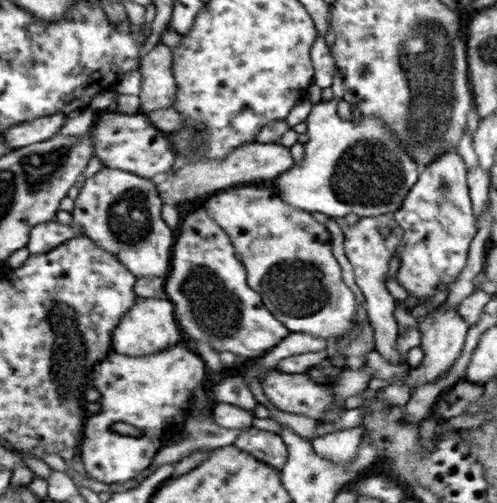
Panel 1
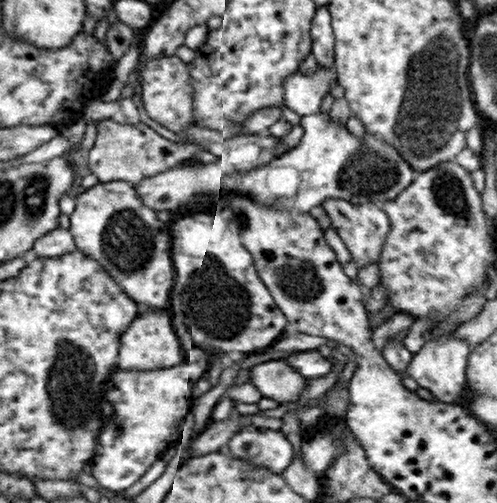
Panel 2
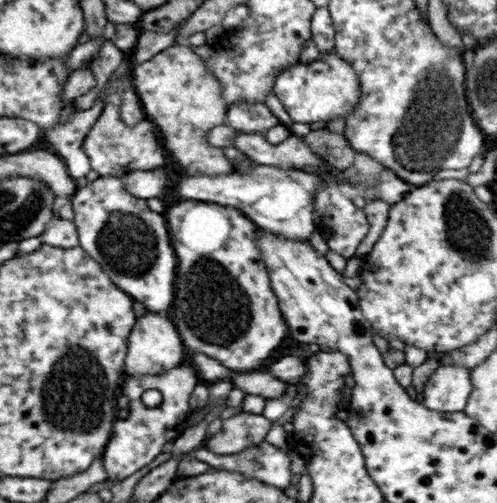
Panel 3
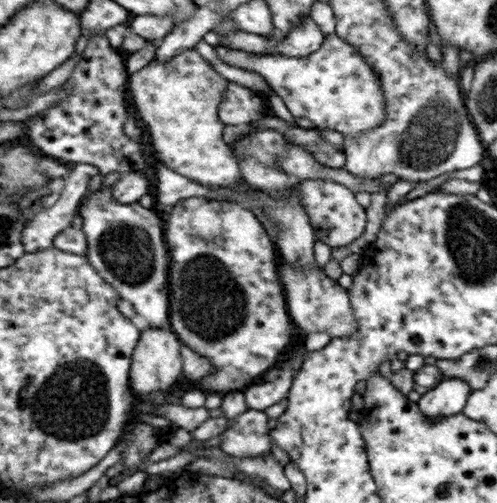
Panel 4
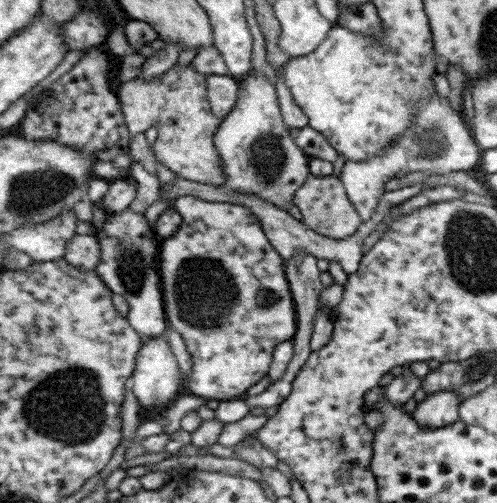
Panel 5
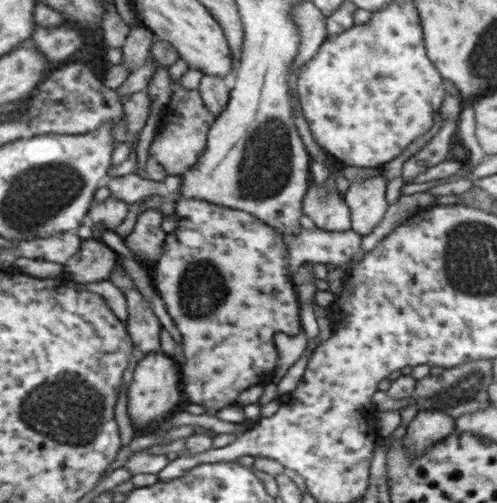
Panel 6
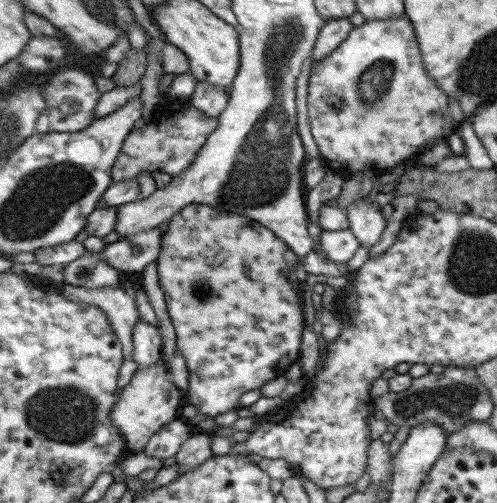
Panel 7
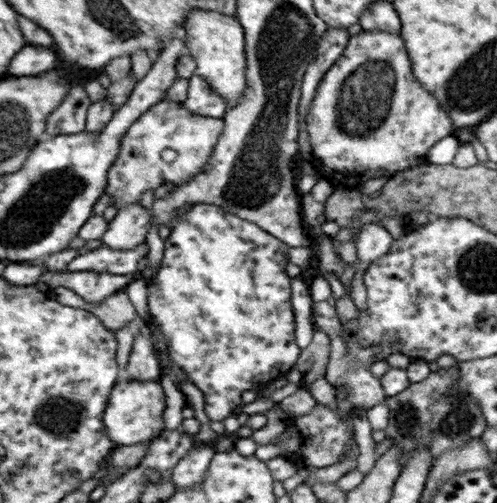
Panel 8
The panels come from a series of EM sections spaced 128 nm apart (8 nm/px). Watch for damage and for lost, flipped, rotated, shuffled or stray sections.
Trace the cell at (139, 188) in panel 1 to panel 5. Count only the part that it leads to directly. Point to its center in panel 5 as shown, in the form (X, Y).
(128, 249)

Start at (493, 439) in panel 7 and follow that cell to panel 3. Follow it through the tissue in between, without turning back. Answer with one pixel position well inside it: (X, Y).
(491, 402)

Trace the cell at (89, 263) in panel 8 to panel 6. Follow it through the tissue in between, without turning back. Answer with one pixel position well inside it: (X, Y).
(147, 241)

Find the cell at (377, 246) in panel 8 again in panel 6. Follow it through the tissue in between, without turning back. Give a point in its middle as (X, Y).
(366, 197)

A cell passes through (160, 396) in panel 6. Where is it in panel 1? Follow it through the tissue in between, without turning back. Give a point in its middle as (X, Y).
(150, 326)

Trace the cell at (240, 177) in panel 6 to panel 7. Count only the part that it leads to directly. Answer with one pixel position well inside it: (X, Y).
(250, 165)

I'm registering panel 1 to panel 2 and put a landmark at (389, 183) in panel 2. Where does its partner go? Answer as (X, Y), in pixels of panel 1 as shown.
(389, 191)

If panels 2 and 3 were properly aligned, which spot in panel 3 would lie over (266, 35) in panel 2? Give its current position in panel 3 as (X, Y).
(266, 43)

